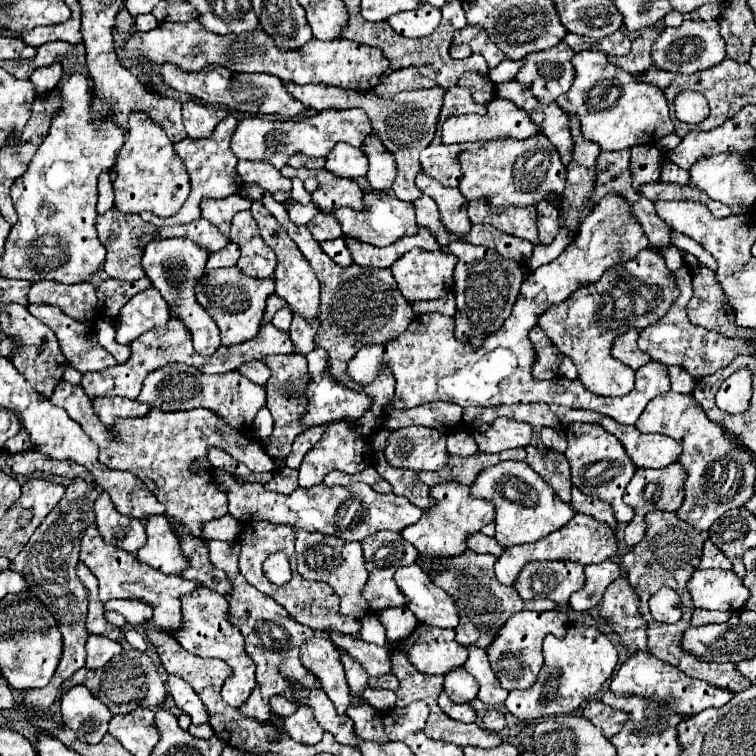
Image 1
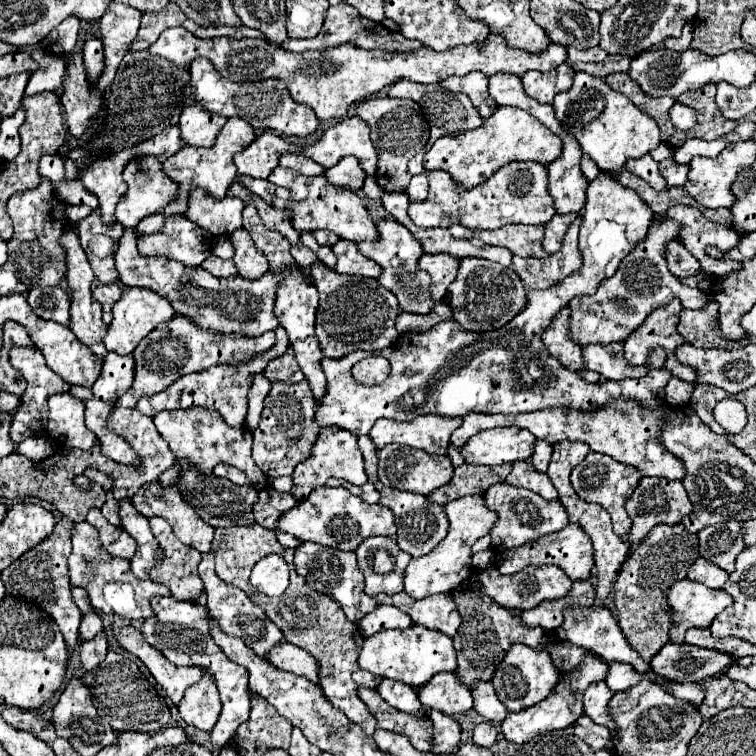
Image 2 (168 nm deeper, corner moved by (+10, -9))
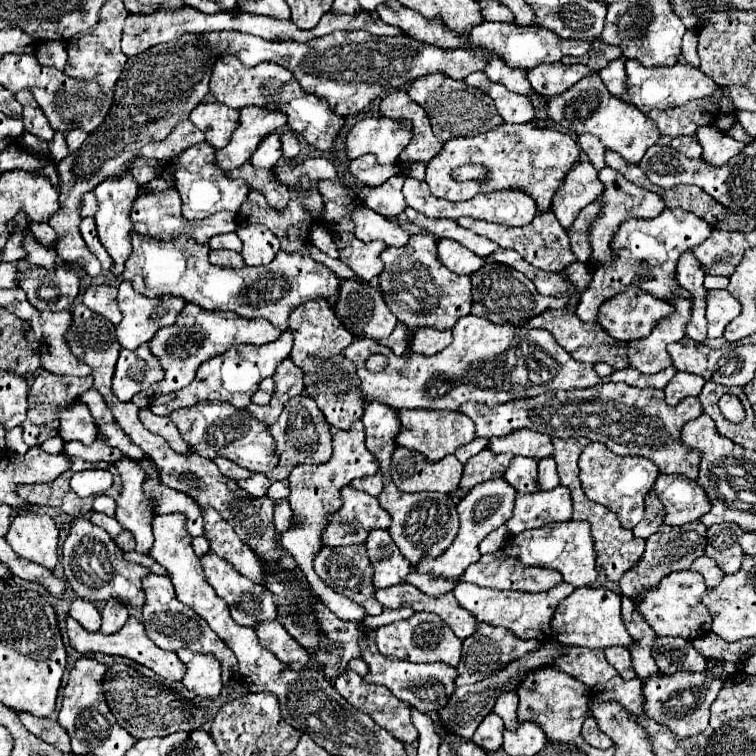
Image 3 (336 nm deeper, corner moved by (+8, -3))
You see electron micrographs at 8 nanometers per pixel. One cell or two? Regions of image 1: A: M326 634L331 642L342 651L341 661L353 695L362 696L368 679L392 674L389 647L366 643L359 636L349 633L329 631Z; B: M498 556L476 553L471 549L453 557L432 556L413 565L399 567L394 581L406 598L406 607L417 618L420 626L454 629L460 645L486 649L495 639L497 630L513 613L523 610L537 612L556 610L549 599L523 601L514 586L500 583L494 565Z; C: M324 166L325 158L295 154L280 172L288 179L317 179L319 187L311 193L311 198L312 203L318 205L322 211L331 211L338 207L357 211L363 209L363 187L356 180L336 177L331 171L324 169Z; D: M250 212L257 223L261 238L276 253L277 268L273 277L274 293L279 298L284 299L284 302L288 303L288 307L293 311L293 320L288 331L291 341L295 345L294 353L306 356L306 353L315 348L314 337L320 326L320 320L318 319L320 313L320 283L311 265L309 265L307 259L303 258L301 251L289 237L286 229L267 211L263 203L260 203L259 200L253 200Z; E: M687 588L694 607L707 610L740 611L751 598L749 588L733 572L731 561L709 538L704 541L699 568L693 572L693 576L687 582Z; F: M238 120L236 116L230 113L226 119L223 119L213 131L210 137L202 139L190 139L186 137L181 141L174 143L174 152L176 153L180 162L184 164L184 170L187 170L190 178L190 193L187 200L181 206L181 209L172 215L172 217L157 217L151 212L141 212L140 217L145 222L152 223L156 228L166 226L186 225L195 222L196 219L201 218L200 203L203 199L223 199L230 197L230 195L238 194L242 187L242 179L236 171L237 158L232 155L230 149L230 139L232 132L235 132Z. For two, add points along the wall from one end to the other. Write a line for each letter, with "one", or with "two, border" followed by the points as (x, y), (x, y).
A: two, border (342, 652), (358, 663), (367, 679)
B: two, border (419, 563), (429, 579), (452, 599), (458, 619), (454, 628)
C: two, border (288, 163), (295, 168), (323, 168)
D: two, border (293, 312), (299, 312), (306, 318), (317, 318)
E: two, border (698, 568), (715, 568), (731, 570)
F: one

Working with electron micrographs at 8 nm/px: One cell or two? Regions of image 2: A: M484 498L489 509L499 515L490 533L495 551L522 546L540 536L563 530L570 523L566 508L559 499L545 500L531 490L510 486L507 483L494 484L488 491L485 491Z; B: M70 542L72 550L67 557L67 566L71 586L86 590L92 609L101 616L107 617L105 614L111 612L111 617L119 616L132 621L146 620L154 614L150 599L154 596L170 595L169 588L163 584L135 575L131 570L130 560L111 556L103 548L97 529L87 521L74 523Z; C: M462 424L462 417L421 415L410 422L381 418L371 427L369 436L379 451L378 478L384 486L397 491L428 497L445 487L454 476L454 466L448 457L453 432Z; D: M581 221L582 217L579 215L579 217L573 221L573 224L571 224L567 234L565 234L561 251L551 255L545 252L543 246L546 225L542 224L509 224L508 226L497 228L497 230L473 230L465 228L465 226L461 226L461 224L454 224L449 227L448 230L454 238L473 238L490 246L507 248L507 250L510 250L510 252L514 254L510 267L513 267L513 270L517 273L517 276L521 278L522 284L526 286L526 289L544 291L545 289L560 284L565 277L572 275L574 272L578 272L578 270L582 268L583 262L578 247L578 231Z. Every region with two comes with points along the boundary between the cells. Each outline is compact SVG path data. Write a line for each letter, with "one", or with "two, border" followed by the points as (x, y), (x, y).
A: one
B: one
C: two, border (379, 451), (388, 444), (398, 443), (417, 447), (429, 454), (447, 456)
D: two, border (549, 254), (546, 258), (514, 255)

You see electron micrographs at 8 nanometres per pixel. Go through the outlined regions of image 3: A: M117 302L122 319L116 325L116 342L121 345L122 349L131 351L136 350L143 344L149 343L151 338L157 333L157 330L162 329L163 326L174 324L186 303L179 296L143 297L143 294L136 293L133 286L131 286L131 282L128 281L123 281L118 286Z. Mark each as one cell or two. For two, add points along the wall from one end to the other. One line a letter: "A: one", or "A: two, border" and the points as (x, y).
A: one

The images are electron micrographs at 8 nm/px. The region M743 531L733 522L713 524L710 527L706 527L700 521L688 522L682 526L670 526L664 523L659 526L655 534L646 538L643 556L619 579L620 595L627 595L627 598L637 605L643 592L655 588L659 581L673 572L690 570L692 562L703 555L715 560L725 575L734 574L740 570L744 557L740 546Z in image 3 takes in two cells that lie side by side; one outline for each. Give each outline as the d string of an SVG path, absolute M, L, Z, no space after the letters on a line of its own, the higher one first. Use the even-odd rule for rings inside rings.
M700 521L688 522L688 524L682 524L682 526L670 526L665 525L665 523L659 526L655 534L646 538L643 556L639 558L635 566L627 570L623 577L619 579L620 595L627 595L627 598L637 605L643 592L655 588L657 583L667 575L690 570L692 562L705 555L705 547L707 547L706 531L707 527Z
M733 522L707 527L705 555L715 560L725 575L734 574L741 568L744 553L740 546L740 539L743 531Z

